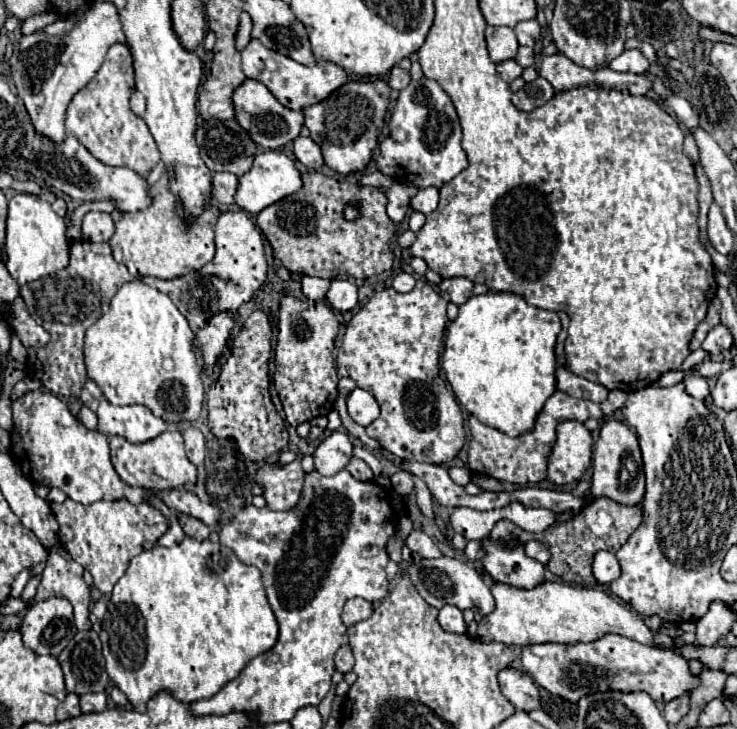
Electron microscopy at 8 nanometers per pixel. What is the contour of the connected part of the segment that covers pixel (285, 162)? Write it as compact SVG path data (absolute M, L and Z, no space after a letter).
M265 150L265 152L255 156L253 168L239 178L239 188L237 188L237 194L235 194L235 202L243 210L247 210L251 214L259 214L263 208L279 202L281 198L285 198L293 192L299 192L301 184L303 184L301 174L299 174L295 162L289 156L285 156L281 150Z

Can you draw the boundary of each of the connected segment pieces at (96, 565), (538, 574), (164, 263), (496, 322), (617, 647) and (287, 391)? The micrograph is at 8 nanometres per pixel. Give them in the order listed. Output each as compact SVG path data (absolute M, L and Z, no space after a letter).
M67 498L63 504L49 504L59 522L59 544L69 552L69 556L87 568L93 576L93 584L103 592L111 594L117 580L125 574L129 560L143 550L153 548L157 540L167 530L167 520L163 514L147 504L131 504L129 500L99 500L89 506L73 502Z
M485 536L481 540L483 548L483 570L491 576L493 582L513 584L515 588L535 588L543 584L545 566L525 554L525 546L517 544L515 548L507 548L503 540L493 540Z
M163 174L161 180L151 188L153 202L149 204L149 208L133 214L123 214L123 218L115 224L115 234L109 240L114 259L123 262L133 276L153 276L163 280L179 278L203 268L215 254L213 228L219 218L217 206L207 206L205 214L197 218L187 232L173 212L175 196L167 190L167 182L169 176Z
M485 292L471 296L459 306L459 316L449 324L441 366L445 376L463 408L467 408L479 422L505 432L507 436L519 436L533 428L537 414L545 400L555 392L555 342L561 332L561 322L555 312L535 308L521 296L511 292Z
M607 634L591 644L533 644L523 648L525 672L553 696L561 696L569 702L577 702L583 694L599 690L621 690L621 692L647 692L655 702L669 702L685 692L693 692L699 684L699 676L689 672L689 662L669 650L651 648L635 640Z
M281 294L273 380L285 410L285 420L291 426L299 426L301 422L309 422L317 416L327 416L335 408L339 378L333 344L337 332L339 322L327 304L305 304L291 294Z

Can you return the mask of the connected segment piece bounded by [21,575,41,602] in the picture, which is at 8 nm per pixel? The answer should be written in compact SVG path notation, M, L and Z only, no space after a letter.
M40 575L32 576L29 579L28 583L26 584L26 586L21 594L21 597L24 601L29 602L29 601L33 600L40 580L41 580Z

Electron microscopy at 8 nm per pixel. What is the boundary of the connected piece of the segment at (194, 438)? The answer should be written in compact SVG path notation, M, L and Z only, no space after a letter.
M191 426L183 432L183 438L185 438L185 450L187 450L187 458L199 466L205 458L205 436L199 428Z

